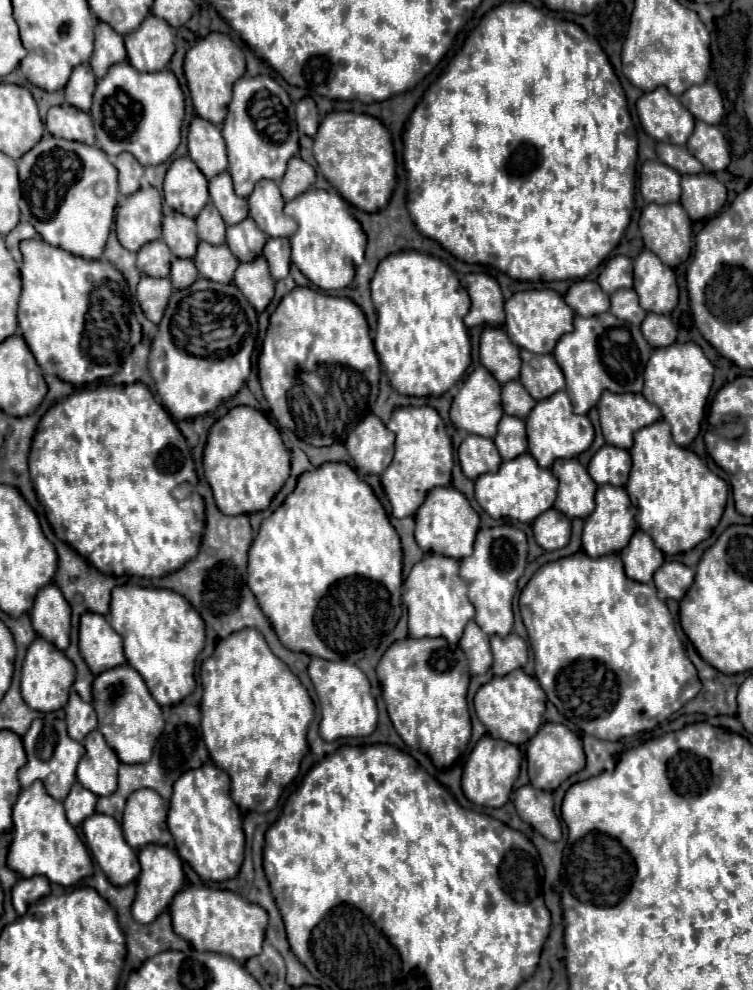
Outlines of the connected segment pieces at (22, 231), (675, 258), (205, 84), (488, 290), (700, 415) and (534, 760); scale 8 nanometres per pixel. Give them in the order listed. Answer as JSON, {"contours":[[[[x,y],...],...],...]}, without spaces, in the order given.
{"contours":[[[[20,222],[8,236],[6,236],[6,248],[10,250],[10,254],[16,258],[16,262],[20,262],[22,254],[18,250],[18,244],[22,240],[30,240],[30,238],[36,238],[36,230],[34,226],[28,226],[28,222]]],[[[648,204],[640,216],[644,246],[652,250],[666,266],[676,268],[690,256],[692,222],[684,208],[674,204]]],[[[212,32],[206,38],[200,38],[184,58],[184,72],[190,88],[190,96],[196,108],[196,114],[212,124],[222,124],[228,112],[228,102],[232,98],[232,86],[246,72],[246,62],[242,50],[220,32]]],[[[466,274],[462,286],[470,296],[470,310],[464,318],[468,328],[482,324],[504,324],[504,296],[498,282],[488,274]]],[[[694,342],[656,348],[644,370],[644,398],[656,404],[662,418],[672,426],[672,438],[678,446],[690,446],[702,430],[706,402],[714,380],[714,366]]],[[[546,722],[540,728],[540,734],[536,734],[536,738],[532,738],[532,742],[528,742],[526,760],[528,760],[530,784],[536,786],[538,790],[548,790],[548,792],[554,792],[564,780],[568,780],[572,774],[584,770],[584,766],[586,766],[582,740],[572,730],[568,730],[564,724],[554,724],[554,722]]]]}

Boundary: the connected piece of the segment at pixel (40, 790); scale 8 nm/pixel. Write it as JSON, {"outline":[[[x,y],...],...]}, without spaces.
{"outline":[[[34,782],[32,786],[24,788],[14,806],[14,832],[12,832],[10,852],[8,852],[8,868],[16,870],[22,878],[46,876],[50,882],[56,882],[60,886],[74,886],[78,880],[92,876],[92,858],[84,842],[80,840],[78,832],[74,830],[74,826],[66,820],[62,802],[48,796],[44,786],[40,786],[40,782]]]}

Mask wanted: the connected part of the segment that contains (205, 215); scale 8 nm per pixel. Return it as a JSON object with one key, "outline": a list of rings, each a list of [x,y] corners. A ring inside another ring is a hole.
{"outline":[[[208,204],[196,218],[198,226],[198,238],[208,244],[226,244],[226,224],[220,216],[220,212]]]}

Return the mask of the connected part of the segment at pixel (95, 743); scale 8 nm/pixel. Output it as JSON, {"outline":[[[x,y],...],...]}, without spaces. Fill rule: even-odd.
{"outline":[[[94,730],[84,740],[86,754],[78,764],[78,782],[98,796],[110,796],[116,790],[120,760],[116,752],[104,742],[104,736]]]}

